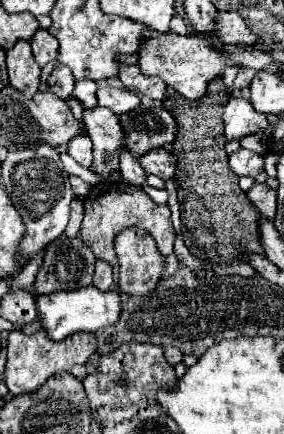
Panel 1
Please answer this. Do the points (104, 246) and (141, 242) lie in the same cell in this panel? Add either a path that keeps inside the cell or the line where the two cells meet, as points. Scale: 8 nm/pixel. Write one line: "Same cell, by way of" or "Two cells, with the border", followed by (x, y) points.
Two cells, with the border (119, 273), (115, 239), (126, 228), (138, 227), (147, 230), (149, 235), (152, 235), (152, 238), (156, 241), (160, 252), (165, 255)

